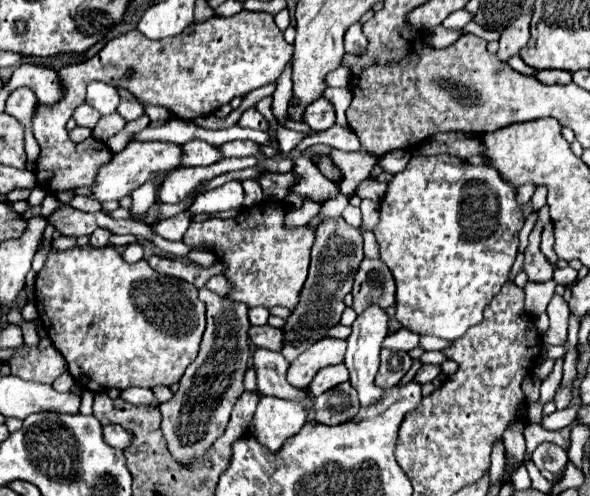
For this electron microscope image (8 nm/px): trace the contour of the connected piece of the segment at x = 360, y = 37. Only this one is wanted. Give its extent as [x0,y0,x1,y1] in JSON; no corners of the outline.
[344,24,368,56]

